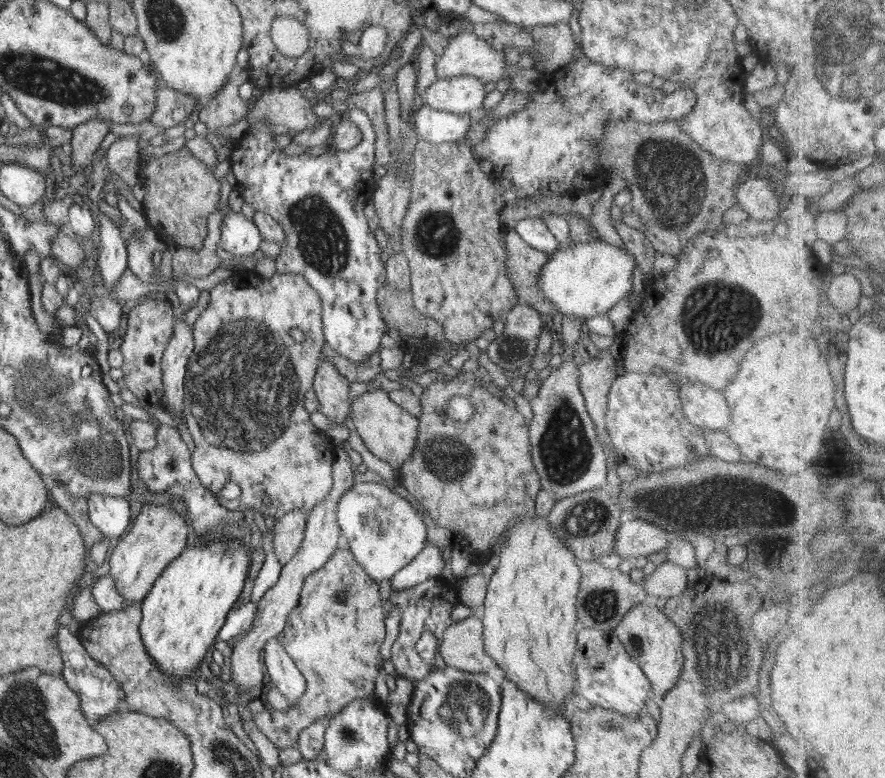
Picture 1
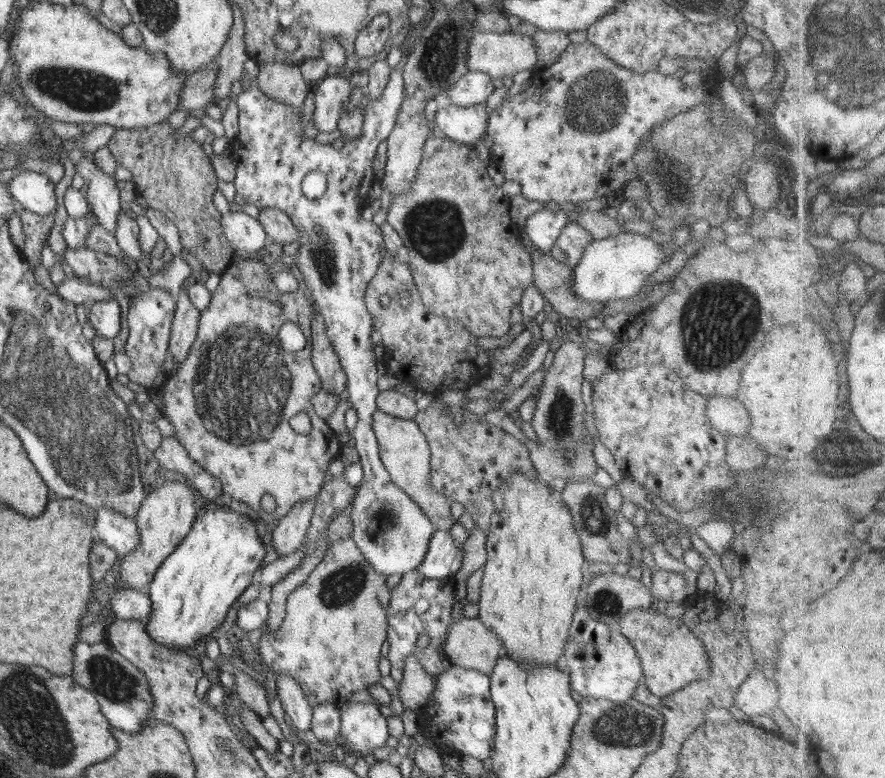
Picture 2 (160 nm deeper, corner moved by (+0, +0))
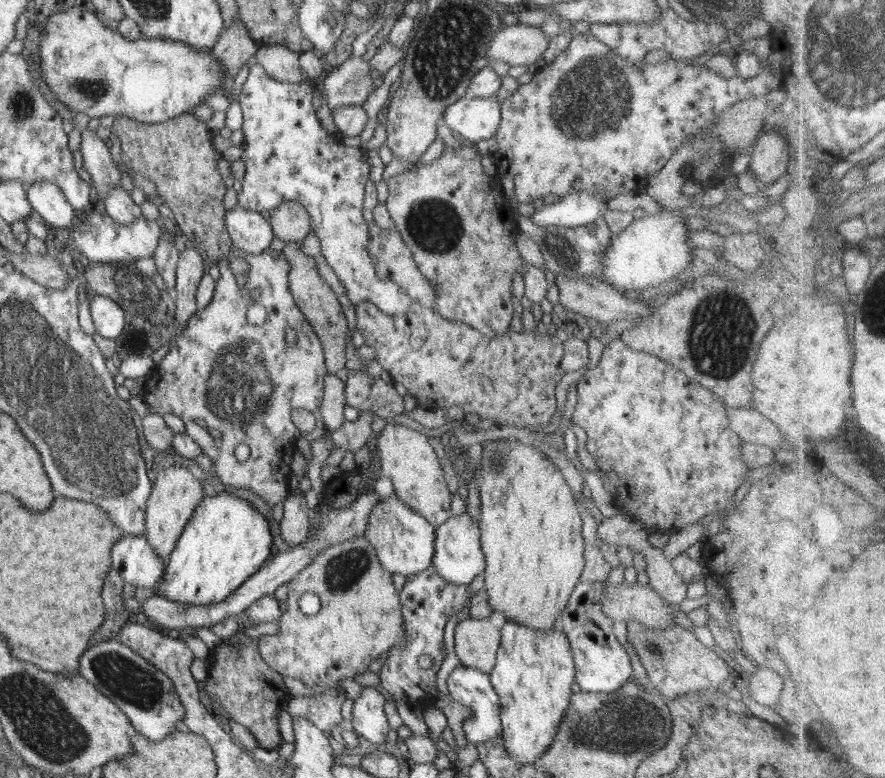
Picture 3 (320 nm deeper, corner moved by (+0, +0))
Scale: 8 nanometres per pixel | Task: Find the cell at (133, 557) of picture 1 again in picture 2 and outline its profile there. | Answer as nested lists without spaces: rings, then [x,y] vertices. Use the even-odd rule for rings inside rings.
[[[177,477],[167,480],[164,484],[148,494],[138,510],[135,522],[138,530],[138,545],[120,562],[120,577],[122,585],[148,593],[154,574],[165,562],[172,551],[178,547],[192,530],[196,520],[193,489]]]

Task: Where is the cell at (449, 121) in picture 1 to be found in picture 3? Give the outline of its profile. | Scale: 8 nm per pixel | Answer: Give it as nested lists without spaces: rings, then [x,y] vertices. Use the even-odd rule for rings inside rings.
[[[467,95],[448,106],[443,116],[453,133],[475,144],[494,137],[501,123],[500,105],[493,97]]]

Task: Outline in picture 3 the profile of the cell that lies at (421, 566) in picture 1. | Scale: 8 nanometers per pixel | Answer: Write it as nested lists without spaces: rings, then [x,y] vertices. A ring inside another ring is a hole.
[[[463,513],[460,516],[452,516],[443,524],[435,528],[434,559],[432,566],[438,576],[457,585],[468,585],[479,575],[485,573],[486,556],[480,544],[479,520]]]

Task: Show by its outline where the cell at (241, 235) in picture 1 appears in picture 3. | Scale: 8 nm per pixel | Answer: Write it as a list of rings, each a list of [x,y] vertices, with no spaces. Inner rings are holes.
[[[236,206],[225,214],[225,225],[231,238],[233,249],[259,255],[270,248],[274,238],[269,220],[258,211]]]

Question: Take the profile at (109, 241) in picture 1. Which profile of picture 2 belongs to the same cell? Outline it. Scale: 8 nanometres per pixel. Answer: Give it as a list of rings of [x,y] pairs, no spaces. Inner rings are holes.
[[[85,154],[75,166],[76,173],[88,182],[83,191],[87,195],[90,212],[94,213],[100,225],[115,234],[117,214],[121,210],[116,179],[106,174],[89,154]]]

